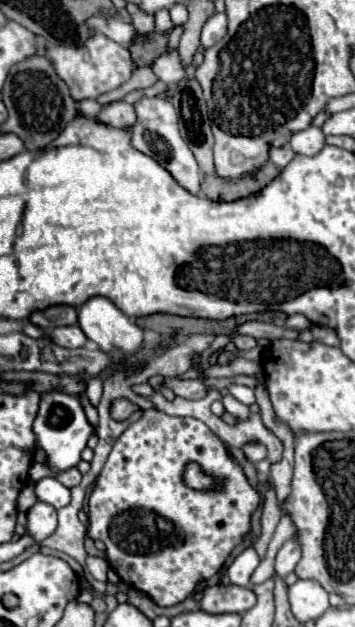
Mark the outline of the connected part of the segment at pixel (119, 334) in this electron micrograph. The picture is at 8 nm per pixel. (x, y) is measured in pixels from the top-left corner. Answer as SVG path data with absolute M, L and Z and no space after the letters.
M91 297L79 307L79 327L87 339L95 341L101 351L139 351L143 343L143 329L129 321L113 301L105 297Z

